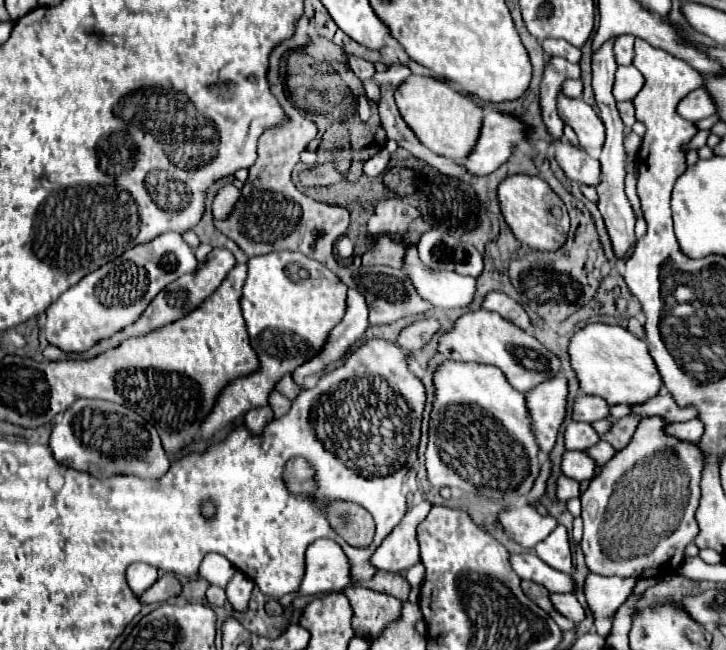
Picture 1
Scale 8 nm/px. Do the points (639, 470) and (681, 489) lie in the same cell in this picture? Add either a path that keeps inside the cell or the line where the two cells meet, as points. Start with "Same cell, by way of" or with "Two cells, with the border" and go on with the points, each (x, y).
Same cell, by way of (678, 481)

